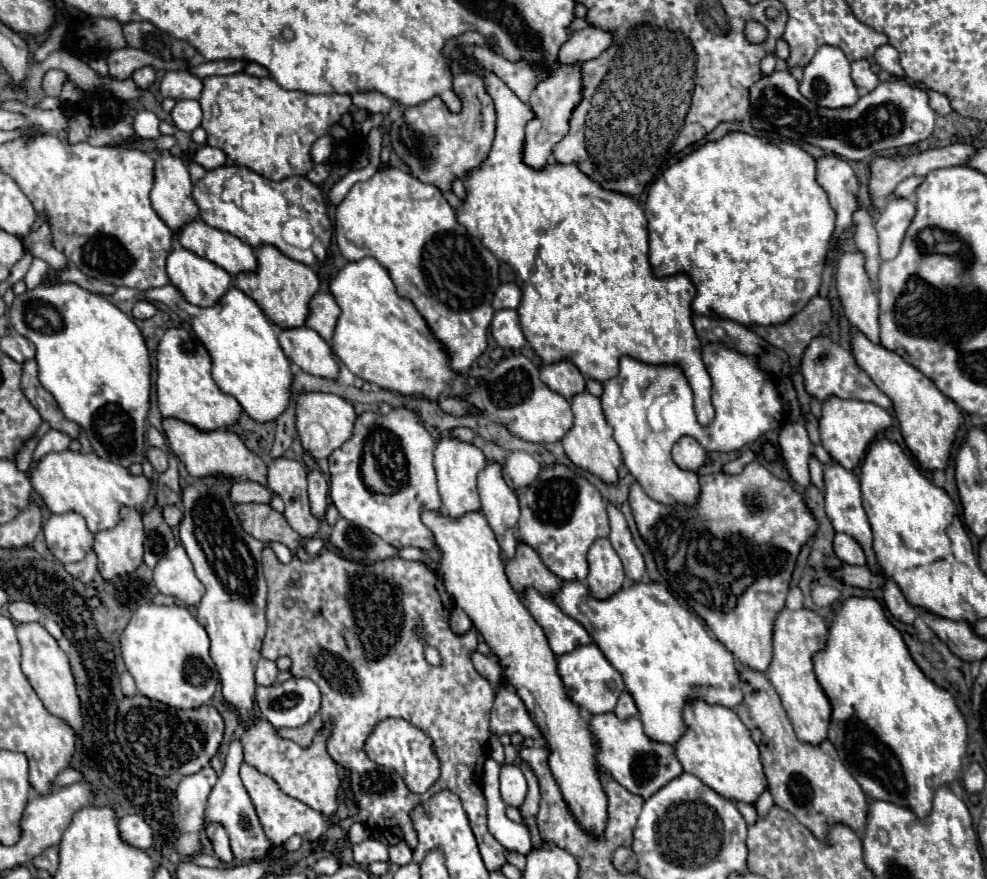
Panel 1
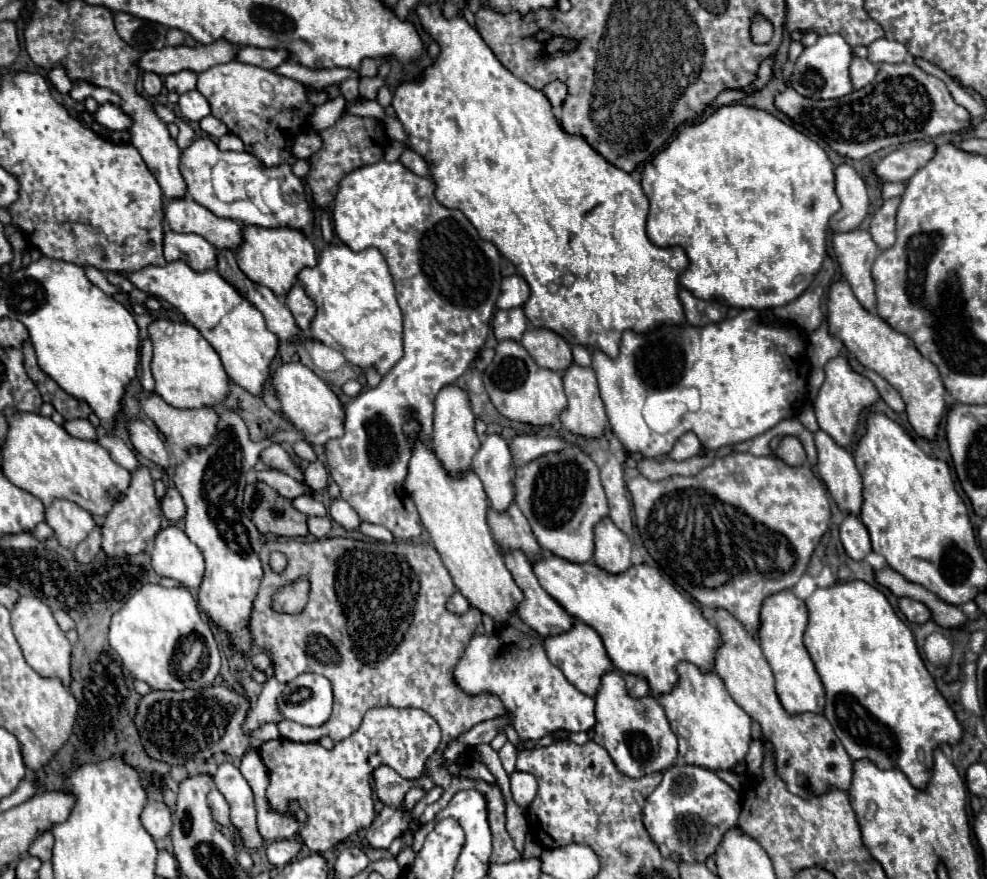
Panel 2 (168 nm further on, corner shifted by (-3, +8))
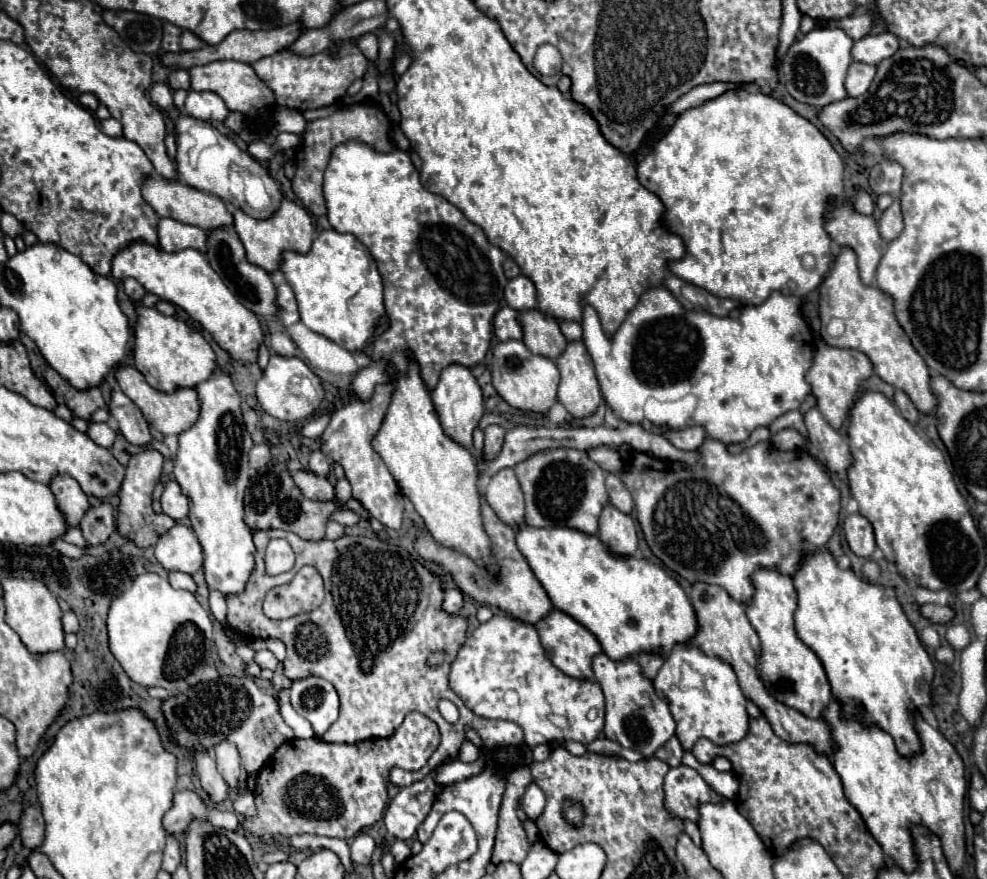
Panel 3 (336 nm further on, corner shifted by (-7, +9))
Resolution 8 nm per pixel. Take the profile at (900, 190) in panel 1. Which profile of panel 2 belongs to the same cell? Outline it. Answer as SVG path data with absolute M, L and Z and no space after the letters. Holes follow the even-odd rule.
M887 182L883 184L883 198L893 198L893 196L901 196L905 192L905 182Z

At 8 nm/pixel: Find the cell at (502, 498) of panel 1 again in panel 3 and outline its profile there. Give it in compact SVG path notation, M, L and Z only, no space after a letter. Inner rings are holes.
M489 425L485 429L485 447L487 447L487 455L495 455L495 451L499 451L499 447L503 445L503 435L505 429L499 425Z

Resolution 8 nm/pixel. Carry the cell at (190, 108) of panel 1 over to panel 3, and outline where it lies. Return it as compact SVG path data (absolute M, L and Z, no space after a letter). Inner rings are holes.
M189 91L185 101L185 113L201 121L219 121L219 123L223 123L231 115L225 101L217 93L197 93L197 91Z

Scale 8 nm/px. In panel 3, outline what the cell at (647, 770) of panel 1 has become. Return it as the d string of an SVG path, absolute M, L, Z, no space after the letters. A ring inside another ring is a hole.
M605 653L593 657L593 675L601 683L607 715L605 715L605 735L611 741L617 741L621 747L635 749L643 757L651 757L661 745L665 745L675 735L675 721L669 713L669 705L653 689L651 679L647 679L633 657L613 661Z

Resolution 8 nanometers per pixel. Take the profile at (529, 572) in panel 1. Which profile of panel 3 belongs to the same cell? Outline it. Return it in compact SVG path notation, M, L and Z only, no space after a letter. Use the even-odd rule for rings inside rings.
M501 469L491 477L485 489L485 499L499 515L499 519L503 519L503 523L511 527L519 527L523 523L523 491L513 469Z

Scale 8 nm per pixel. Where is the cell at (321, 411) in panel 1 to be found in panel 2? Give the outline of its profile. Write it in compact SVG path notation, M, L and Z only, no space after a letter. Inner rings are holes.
M301 362L283 364L273 374L273 386L283 406L285 416L305 436L309 444L327 444L331 438L339 438L345 432L345 408L337 394L307 366Z

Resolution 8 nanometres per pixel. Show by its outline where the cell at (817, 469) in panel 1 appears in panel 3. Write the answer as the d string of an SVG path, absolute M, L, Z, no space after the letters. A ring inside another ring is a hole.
M789 411L789 413L781 415L779 419L775 419L775 421L771 423L771 427L769 427L769 429L771 429L771 433L777 433L777 431L787 429L787 427L797 429L799 433L807 435L807 429L805 429L805 423L803 423L803 415L801 415L799 411Z

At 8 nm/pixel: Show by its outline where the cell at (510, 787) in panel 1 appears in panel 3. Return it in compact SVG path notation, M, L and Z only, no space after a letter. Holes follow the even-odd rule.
M531 783L531 787L527 787L521 807L523 807L525 815L531 821L535 821L543 813L543 809L545 809L545 795L543 795L543 791L539 791L539 787L535 787L535 783Z

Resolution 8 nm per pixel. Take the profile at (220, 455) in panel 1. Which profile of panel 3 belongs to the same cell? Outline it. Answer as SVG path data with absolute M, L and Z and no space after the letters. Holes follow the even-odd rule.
M123 365L115 371L115 379L119 383L119 387L123 389L123 393L141 409L143 417L147 419L147 423L151 427L155 427L157 431L161 431L163 435L179 435L179 431L185 431L187 427L191 427L191 423L195 423L197 415L199 415L199 399L195 395L195 389L183 387L177 389L173 393L163 393L163 391L155 391L151 389L151 385L143 379L143 375L131 367L131 365Z

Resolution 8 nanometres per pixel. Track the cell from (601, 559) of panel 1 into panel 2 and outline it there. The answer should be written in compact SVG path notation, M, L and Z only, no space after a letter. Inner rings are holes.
M603 518L595 526L593 562L609 574L627 572L627 568L631 568L631 540L615 528L611 518Z

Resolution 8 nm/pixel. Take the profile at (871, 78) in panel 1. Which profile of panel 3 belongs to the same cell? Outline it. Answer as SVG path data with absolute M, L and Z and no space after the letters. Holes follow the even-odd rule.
M851 63L847 77L845 77L845 89L849 97L859 97L863 95L871 81L875 77L875 65L867 65L867 63Z

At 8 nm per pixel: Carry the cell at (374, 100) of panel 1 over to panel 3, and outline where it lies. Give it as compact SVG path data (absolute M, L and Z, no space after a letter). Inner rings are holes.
M365 33L357 39L357 45L359 49L363 51L363 55L369 59L369 61L377 61L377 55L379 55L379 43L377 43L377 37L375 33Z

